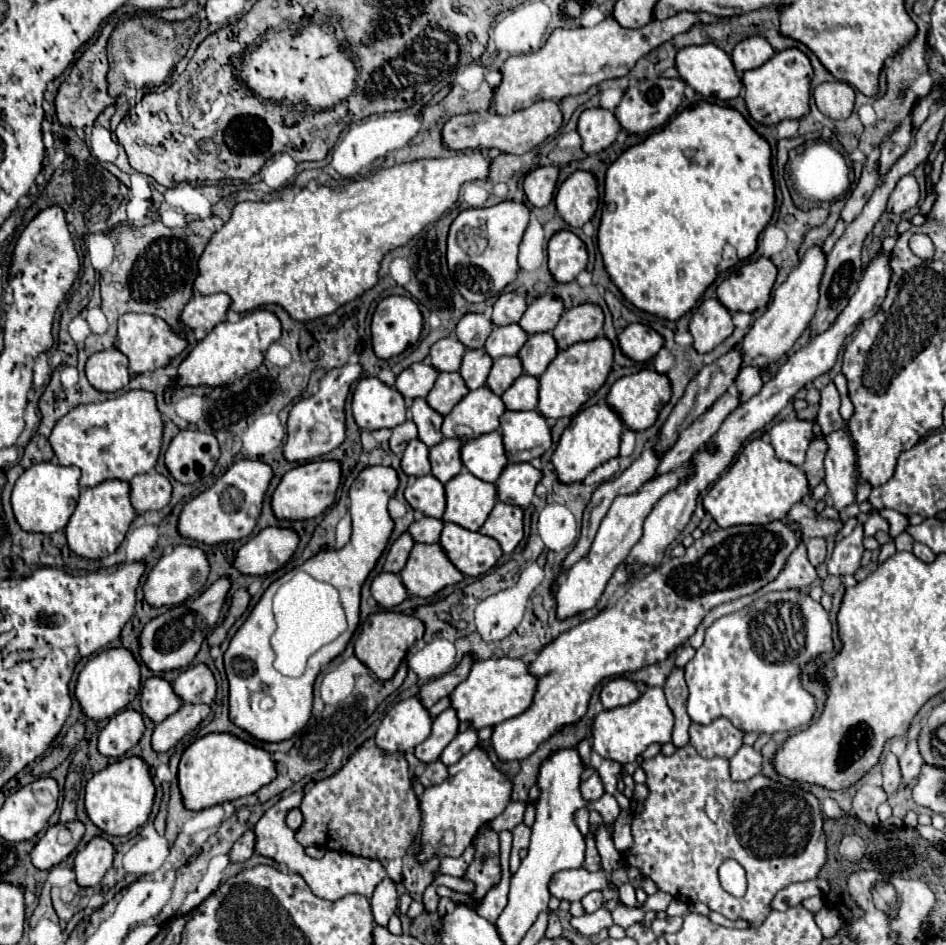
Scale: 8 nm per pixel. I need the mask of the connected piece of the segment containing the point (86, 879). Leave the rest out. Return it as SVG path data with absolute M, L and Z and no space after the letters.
M96 837L92 839L84 851L78 851L74 857L74 873L76 873L76 883L80 887L96 887L104 873L112 867L114 859L114 847L102 839Z

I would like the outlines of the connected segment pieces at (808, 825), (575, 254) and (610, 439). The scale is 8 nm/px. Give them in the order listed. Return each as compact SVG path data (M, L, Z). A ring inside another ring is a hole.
M692 745L678 749L670 757L656 755L646 759L642 761L642 767L648 775L646 785L650 795L644 801L644 811L634 817L634 845L624 853L624 859L626 863L638 867L644 877L650 877L660 891L666 891L684 903L702 901L710 907L710 911L718 911L730 921L744 919L750 927L760 927L770 915L770 903L780 889L786 889L790 883L818 877L818 871L826 863L826 837L822 831L820 801L810 791L796 785L784 785L762 773L744 783L730 781L728 759L700 757ZM710 795L714 795L722 807L718 821L710 821L704 811ZM726 859L736 859L746 869L748 889L742 897L726 893L718 881L718 867Z
M558 231L548 243L548 269L556 283L570 283L588 263L586 245L572 231Z
M592 405L592 407L576 413L572 417L572 423L562 433L558 447L550 459L554 465L554 473L556 473L558 481L564 485L580 483L598 465L618 457L620 437L622 437L622 421L620 421L618 413L614 413L608 405Z

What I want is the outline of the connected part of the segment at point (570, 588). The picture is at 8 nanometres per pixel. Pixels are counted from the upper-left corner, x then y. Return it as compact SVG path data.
M688 459L684 461L676 471L664 473L664 475L654 475L652 479L648 479L634 495L620 495L614 499L610 511L606 513L606 517L600 523L600 529L592 541L592 547L588 551L586 557L582 557L566 575L566 581L560 585L558 589L558 617L566 619L570 615L578 615L586 609L592 609L596 605L596 601L600 599L612 571L624 563L624 559L630 555L630 549L640 541L642 537L642 525L644 519L648 517L648 513L652 511L652 507L660 501L662 495L666 495L668 491L676 489L680 483L684 483L688 477L694 475L694 461Z

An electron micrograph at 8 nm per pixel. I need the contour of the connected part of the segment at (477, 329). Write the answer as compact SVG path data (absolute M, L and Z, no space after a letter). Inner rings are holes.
M470 313L458 321L456 339L466 349L480 349L480 347L484 347L492 329L494 329L492 321L486 319L482 313Z

